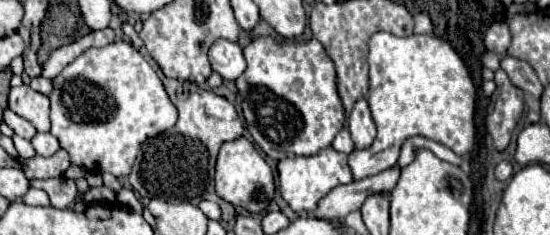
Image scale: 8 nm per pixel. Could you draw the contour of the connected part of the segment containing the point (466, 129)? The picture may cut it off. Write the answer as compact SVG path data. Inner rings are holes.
M379 31L369 41L369 69L371 69L371 89L367 93L367 101L371 95L371 115L377 125L377 137L371 147L357 149L349 155L349 167L355 179L363 179L369 175L377 175L389 167L393 167L399 159L401 145L415 135L433 139L437 143L447 145L457 155L467 155L475 143L475 85L473 79L459 57L459 53L443 39L433 35L411 35L411 37L395 37L385 31Z

